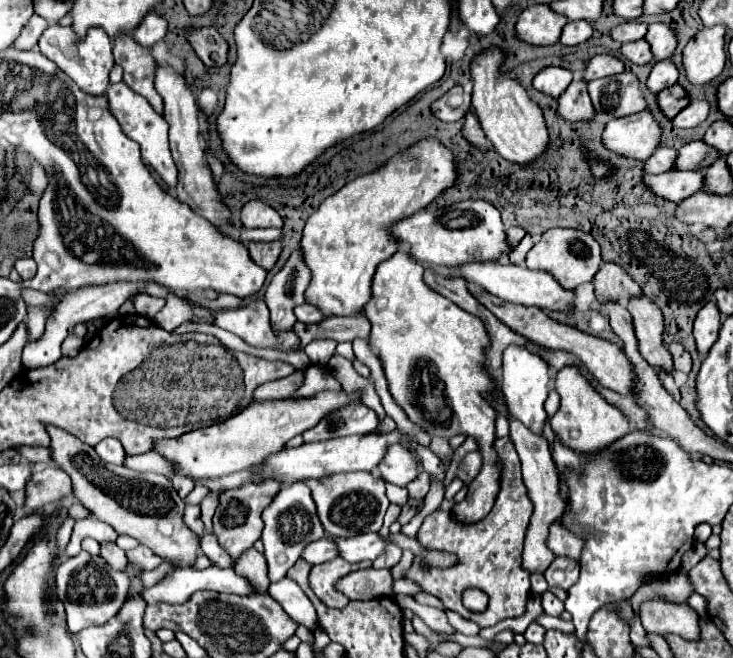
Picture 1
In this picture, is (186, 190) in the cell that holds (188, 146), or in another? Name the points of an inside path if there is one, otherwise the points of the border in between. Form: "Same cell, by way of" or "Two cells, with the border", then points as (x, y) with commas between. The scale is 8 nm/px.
Same cell, by way of (192, 169)

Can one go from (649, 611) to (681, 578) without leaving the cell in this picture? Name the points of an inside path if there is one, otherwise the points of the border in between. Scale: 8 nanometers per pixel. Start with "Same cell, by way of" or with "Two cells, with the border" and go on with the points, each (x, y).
Two cells, with the border (639, 617), (639, 607), (641, 607), (643, 601), (663, 599), (663, 601), (686, 602)

